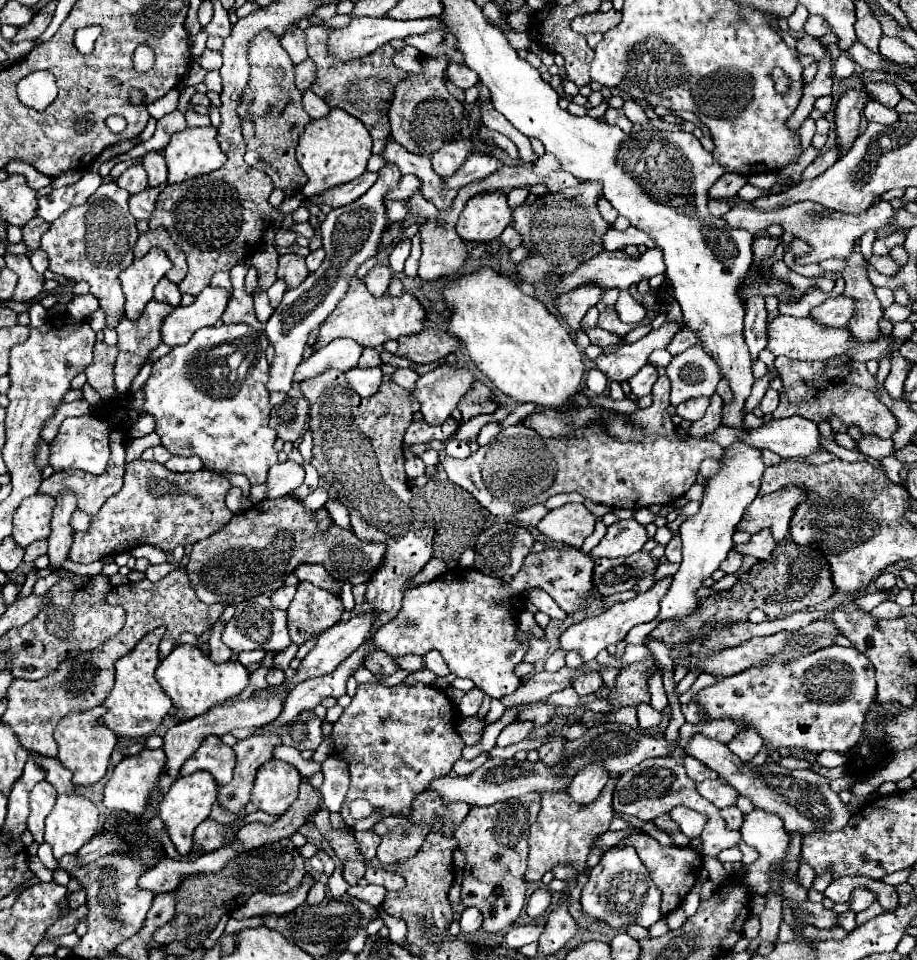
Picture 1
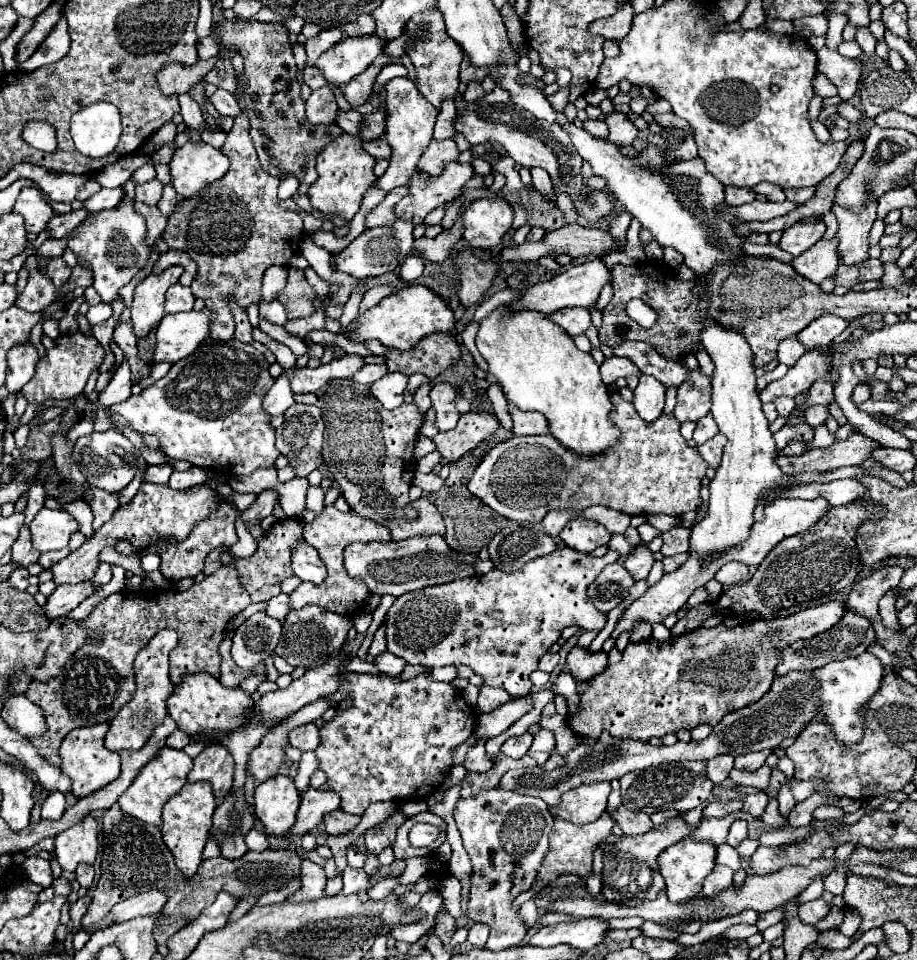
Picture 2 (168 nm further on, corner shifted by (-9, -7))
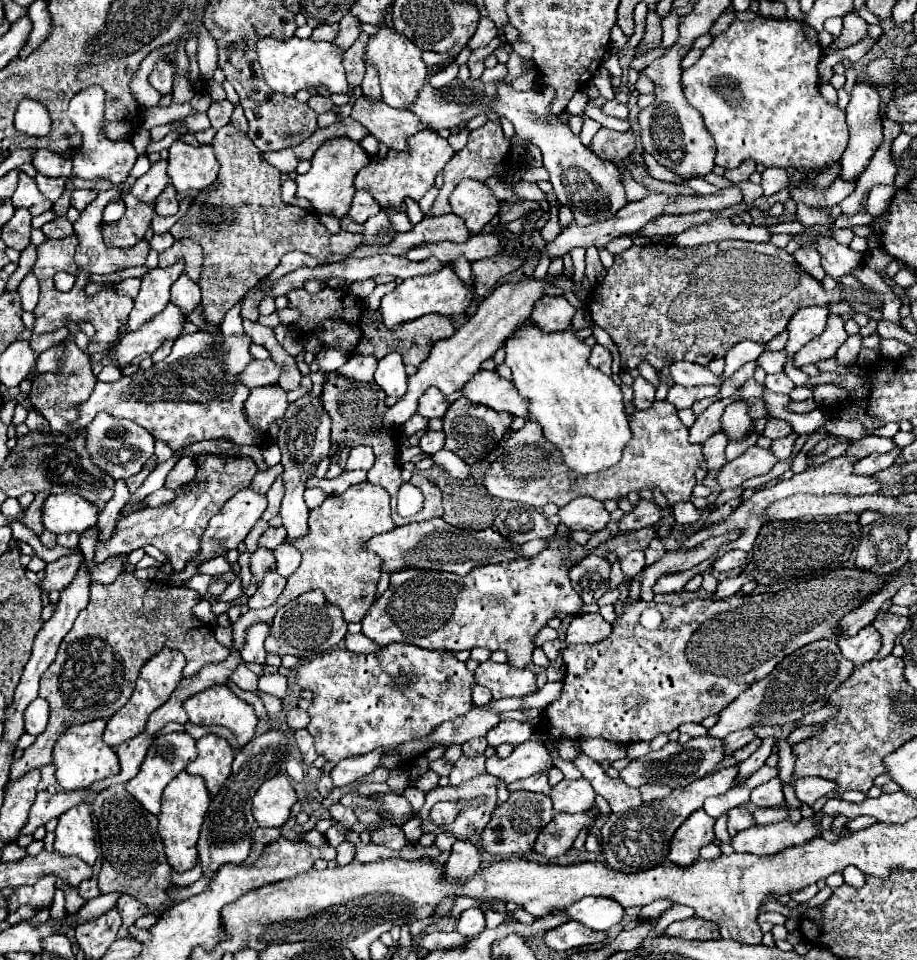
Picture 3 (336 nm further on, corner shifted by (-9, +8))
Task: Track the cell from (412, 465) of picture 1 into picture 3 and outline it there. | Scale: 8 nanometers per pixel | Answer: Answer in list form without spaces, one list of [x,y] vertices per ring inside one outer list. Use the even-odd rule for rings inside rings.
[[[426,429],[426,433],[422,435],[418,447],[420,447],[424,453],[428,453],[428,455],[440,451],[440,449],[444,447],[444,431],[432,431],[432,429]]]

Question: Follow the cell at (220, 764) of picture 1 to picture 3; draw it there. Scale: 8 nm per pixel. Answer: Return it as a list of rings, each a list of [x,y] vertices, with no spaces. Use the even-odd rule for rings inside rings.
[[[204,735],[196,741],[198,757],[188,765],[190,775],[198,775],[204,779],[206,789],[210,795],[216,795],[224,781],[230,775],[232,761],[234,761],[234,749],[230,743],[218,735]]]

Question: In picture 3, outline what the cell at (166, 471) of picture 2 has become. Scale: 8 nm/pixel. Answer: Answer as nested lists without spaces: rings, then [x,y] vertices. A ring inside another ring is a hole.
[[[152,457],[150,461],[148,461],[148,465],[138,473],[138,475],[132,475],[132,477],[128,477],[126,479],[126,485],[128,485],[128,491],[130,493],[134,493],[142,483],[144,483],[144,479],[150,475],[150,471],[156,467],[156,457]]]

